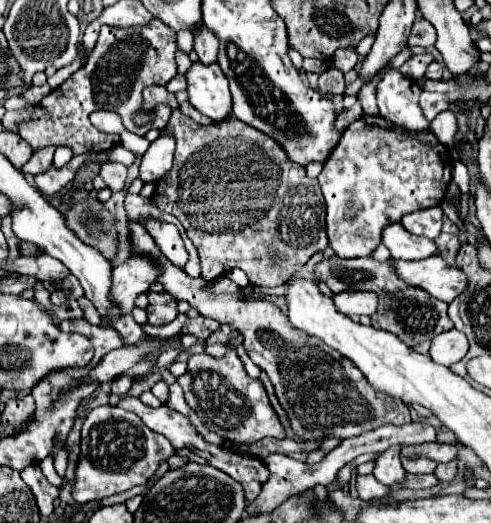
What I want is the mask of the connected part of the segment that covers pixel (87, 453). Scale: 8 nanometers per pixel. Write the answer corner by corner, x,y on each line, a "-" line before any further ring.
112,405
96,407
86,415
82,427
82,453
72,495
78,503
88,503
124,493
136,485
146,485
158,465
174,453
170,441
148,429
138,415

